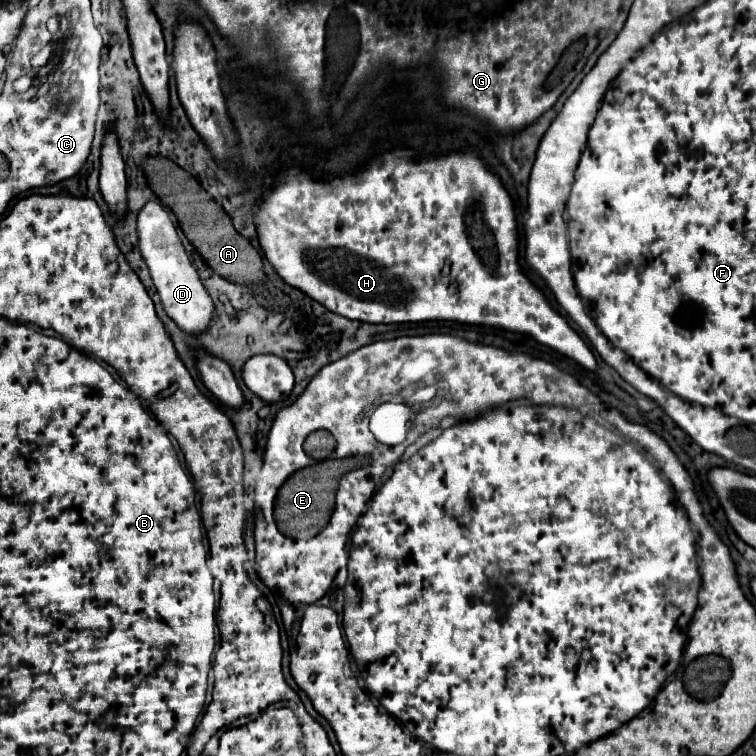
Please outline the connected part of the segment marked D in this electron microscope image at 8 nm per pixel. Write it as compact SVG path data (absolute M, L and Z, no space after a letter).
M148 202L140 210L138 246L140 246L142 258L146 260L150 268L150 276L160 294L166 314L180 326L180 330L184 330L190 336L202 336L204 332L208 332L208 324L212 322L212 316L214 316L214 302L208 290L204 288L204 284L200 282L196 268L190 264L190 258L178 238L178 232L160 202Z

